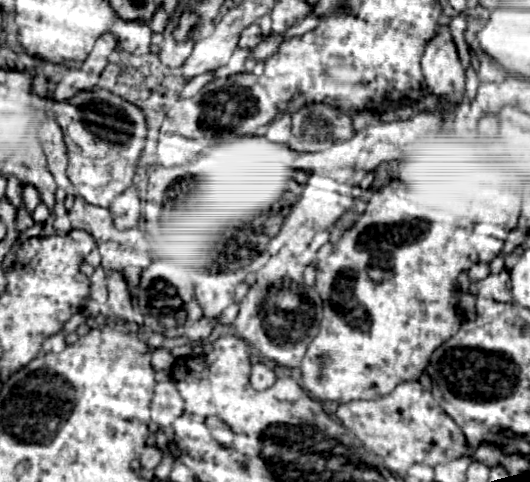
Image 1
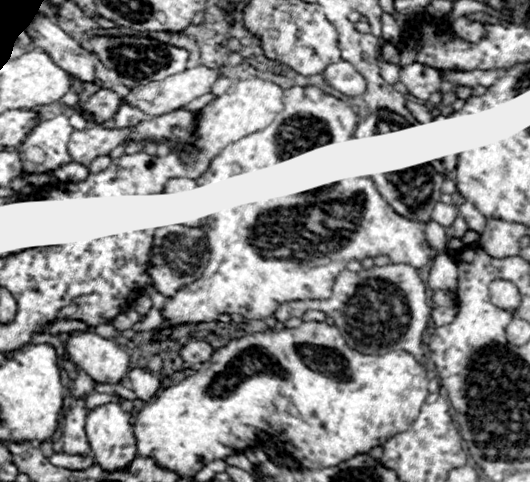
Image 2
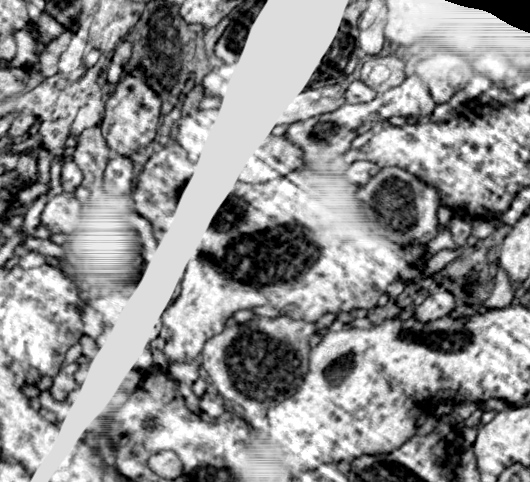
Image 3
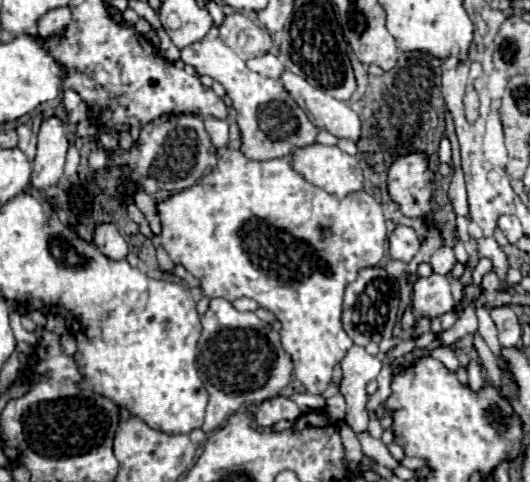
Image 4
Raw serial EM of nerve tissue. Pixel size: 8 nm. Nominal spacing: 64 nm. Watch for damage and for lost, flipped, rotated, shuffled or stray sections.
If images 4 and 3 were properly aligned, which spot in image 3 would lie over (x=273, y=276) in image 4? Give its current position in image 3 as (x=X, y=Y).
(x=257, y=278)

